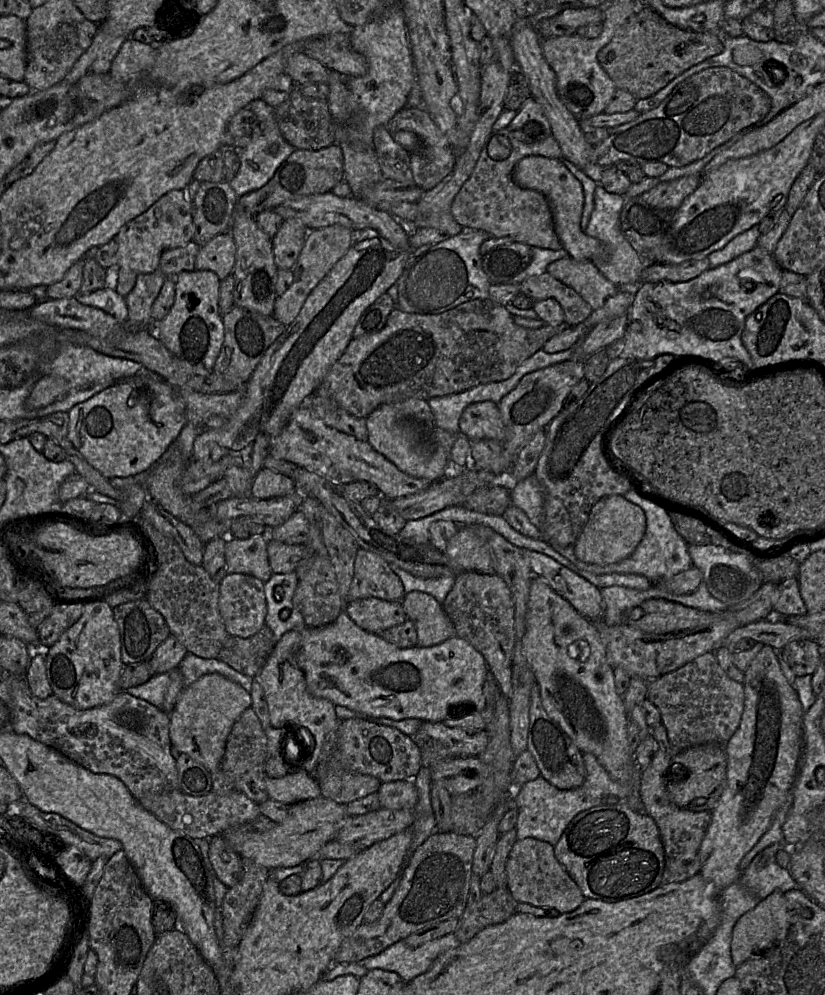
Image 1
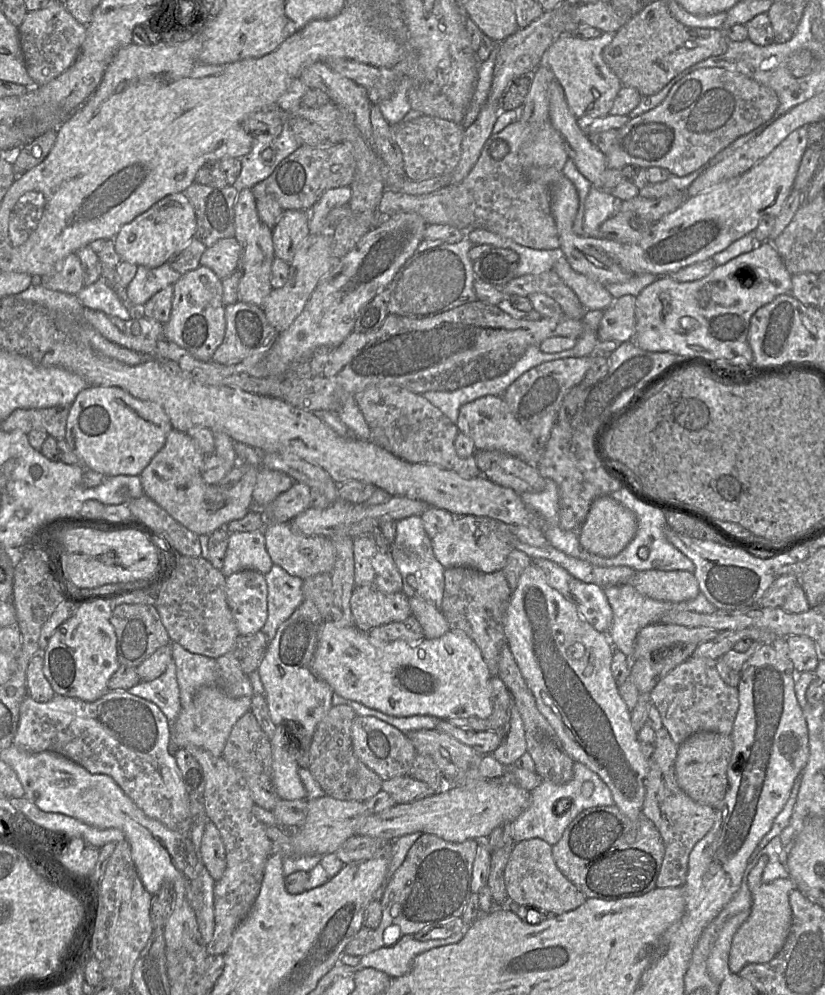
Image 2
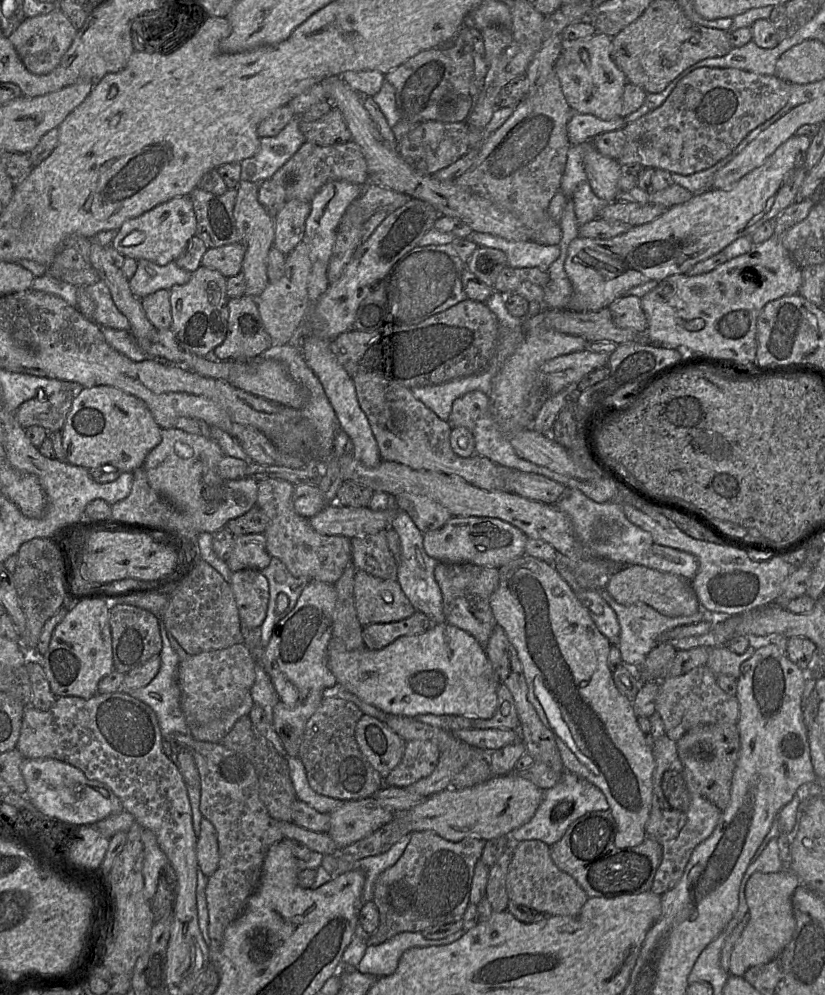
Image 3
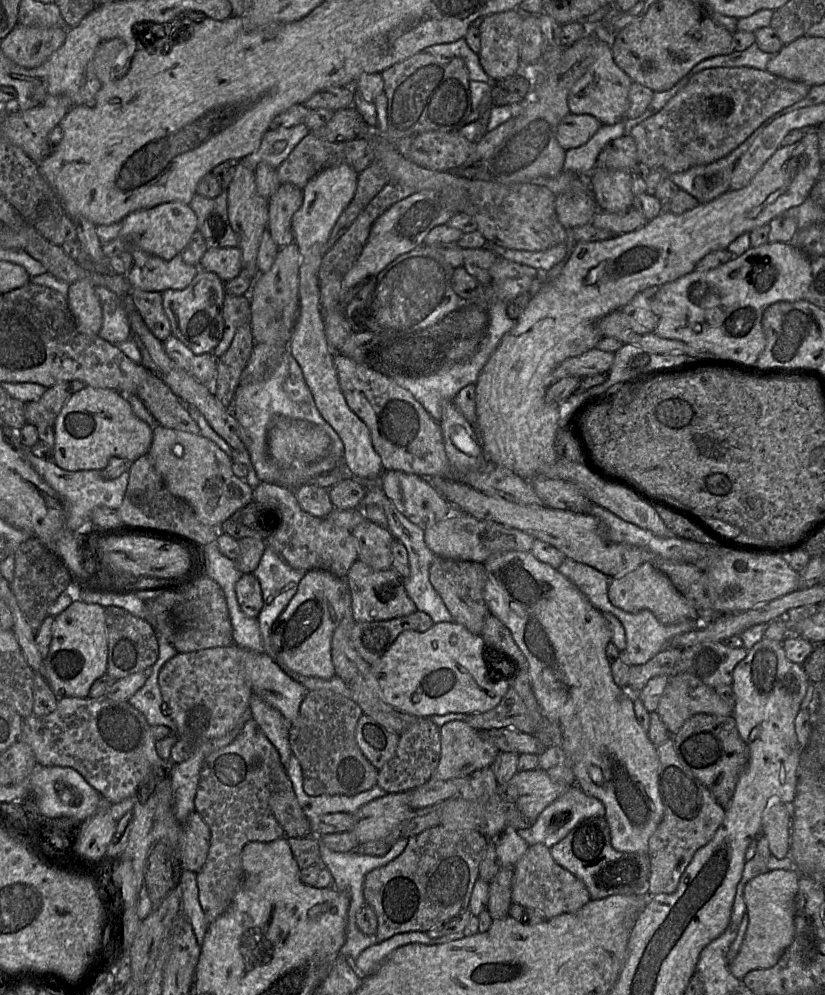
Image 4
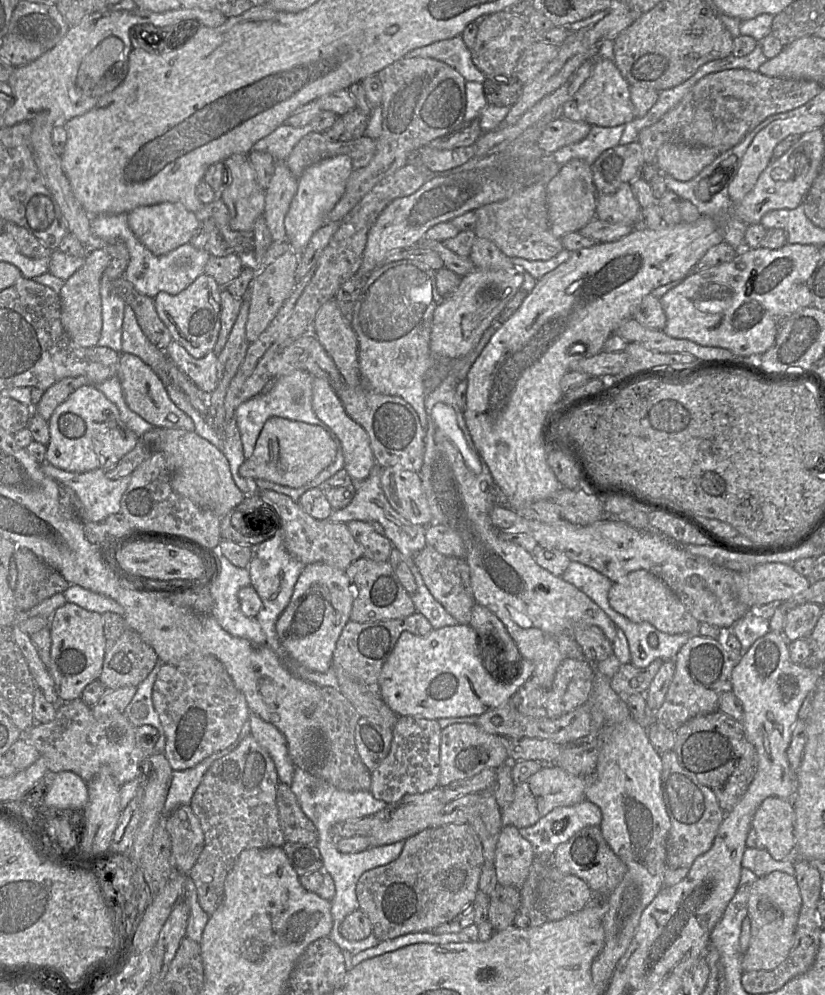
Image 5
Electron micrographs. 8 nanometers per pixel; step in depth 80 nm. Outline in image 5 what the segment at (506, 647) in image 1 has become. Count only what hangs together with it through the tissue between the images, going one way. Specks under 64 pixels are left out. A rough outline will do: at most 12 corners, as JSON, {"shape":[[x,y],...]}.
{"shape":[[426,545],[414,563],[458,624],[476,603],[469,566]]}

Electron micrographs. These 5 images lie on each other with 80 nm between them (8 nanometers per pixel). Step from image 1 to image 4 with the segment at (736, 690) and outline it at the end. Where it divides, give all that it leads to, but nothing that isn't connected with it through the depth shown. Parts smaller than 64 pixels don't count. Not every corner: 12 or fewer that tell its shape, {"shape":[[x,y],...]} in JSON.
{"shape":[[691,672],[670,677],[657,713],[671,736],[697,714],[733,716]]}

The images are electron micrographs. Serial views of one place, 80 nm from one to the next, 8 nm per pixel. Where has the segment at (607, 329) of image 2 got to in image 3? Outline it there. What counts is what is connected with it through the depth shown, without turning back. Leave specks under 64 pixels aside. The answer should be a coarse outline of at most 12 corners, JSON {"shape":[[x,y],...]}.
{"shape":[[622,296],[608,308],[618,327],[646,333],[641,298]]}

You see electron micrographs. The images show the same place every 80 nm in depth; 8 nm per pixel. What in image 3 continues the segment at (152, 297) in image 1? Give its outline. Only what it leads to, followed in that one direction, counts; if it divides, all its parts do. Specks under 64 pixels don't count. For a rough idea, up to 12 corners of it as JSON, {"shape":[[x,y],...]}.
{"shape":[[137,260],[128,282],[141,300],[184,285],[191,272],[175,261]]}

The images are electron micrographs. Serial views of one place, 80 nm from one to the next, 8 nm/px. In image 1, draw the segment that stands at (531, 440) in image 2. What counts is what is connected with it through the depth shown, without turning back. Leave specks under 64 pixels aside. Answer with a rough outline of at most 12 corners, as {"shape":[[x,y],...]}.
{"shape":[[493,401],[468,405],[459,418],[460,434],[469,440],[505,437]]}

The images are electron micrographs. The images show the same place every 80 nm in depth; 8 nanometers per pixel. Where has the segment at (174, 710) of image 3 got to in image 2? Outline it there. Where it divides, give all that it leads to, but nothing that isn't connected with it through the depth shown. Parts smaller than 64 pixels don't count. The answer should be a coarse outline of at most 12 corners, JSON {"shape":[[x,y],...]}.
{"shape":[[173,659],[159,677],[127,691],[157,705],[169,729],[182,708]]}

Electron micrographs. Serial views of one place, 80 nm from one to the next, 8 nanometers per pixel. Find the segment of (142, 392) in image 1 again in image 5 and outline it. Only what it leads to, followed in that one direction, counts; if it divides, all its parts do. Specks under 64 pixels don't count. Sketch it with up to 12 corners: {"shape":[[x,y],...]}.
{"shape":[[92,384],[48,425],[46,462],[112,468],[139,439]]}

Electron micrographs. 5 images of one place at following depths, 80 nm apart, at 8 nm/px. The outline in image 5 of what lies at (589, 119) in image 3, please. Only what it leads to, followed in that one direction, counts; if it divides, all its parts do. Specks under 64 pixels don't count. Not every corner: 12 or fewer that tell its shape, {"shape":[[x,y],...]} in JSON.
{"shape":[[561,116],[545,125],[538,145],[554,153],[583,140],[591,125]]}

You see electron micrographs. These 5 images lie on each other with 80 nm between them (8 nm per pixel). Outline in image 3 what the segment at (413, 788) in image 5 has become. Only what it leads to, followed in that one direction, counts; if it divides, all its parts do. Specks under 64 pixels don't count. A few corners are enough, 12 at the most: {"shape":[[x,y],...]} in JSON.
{"shape":[[429,740],[406,742],[383,786],[405,788],[429,776],[440,757]]}

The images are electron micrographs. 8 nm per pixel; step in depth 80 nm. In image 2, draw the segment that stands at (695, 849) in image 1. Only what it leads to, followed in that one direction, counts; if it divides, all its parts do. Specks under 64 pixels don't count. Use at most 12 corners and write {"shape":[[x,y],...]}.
{"shape":[[655,732],[642,814],[665,848],[656,888],[682,887],[716,811],[679,787],[678,746]]}

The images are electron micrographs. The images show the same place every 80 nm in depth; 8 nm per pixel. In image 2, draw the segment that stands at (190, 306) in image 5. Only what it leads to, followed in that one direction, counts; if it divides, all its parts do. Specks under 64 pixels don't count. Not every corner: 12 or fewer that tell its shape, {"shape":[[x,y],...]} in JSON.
{"shape":[[222,279],[174,284],[164,338],[212,361],[226,332]]}

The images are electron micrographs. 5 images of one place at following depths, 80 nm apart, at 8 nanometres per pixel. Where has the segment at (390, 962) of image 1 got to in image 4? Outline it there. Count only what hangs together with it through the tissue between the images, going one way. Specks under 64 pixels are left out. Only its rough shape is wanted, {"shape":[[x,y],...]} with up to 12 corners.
{"shape":[[462,931],[439,938],[426,932],[399,933],[363,950],[355,971],[375,973],[391,952],[409,943],[438,945],[459,940]]}

